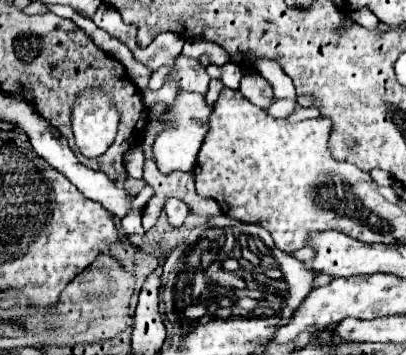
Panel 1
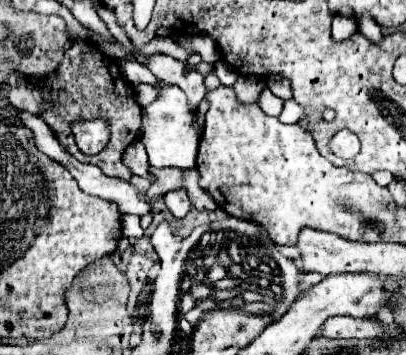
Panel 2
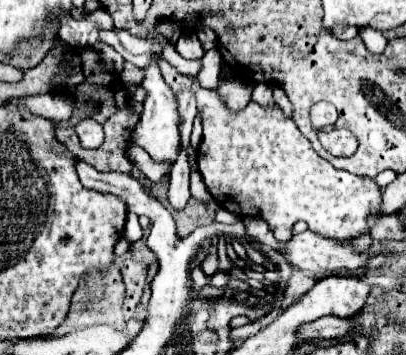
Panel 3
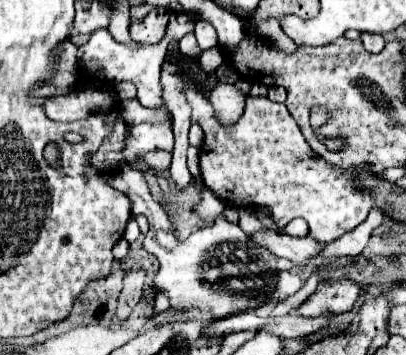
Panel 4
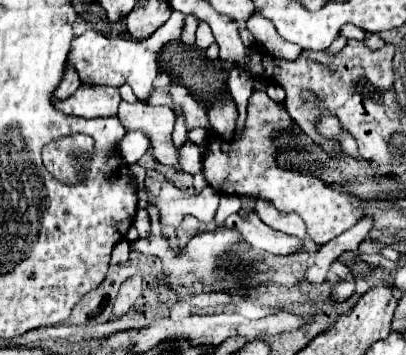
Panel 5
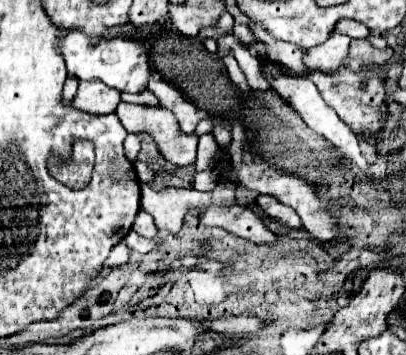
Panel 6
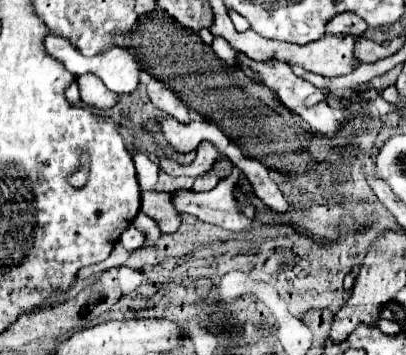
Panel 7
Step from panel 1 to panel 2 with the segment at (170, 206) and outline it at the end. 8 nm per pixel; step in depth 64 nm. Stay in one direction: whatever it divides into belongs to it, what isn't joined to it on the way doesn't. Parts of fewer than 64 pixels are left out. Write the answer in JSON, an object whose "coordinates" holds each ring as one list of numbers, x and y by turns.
{"coordinates":[[184,190,168,192,164,196,164,202,166,202,166,206,168,206,168,210,172,212,174,218,184,218,188,214,188,210,190,210,190,200,188,200]]}

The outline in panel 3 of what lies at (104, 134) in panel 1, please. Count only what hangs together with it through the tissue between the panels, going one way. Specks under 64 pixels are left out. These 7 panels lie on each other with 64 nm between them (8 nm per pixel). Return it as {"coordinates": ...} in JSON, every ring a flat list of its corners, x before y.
{"coordinates":[[82,120,80,124,76,124,74,130,84,148,100,148,104,142,102,124,98,124,96,120]]}

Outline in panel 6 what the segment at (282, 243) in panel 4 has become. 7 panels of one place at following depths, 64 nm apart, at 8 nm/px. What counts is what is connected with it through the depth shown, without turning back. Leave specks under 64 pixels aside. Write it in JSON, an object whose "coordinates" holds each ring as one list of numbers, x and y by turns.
{"coordinates":[[218,184,212,190,212,204,210,208,202,214,202,222,208,226,220,226,228,232,232,232,234,236,240,236,252,244,276,244,278,242,278,234,274,234,272,230,268,230,262,220,258,218,258,214,254,214,250,208,242,208,242,206,232,206,232,208,222,208,220,200,232,196,236,190,234,184]]}

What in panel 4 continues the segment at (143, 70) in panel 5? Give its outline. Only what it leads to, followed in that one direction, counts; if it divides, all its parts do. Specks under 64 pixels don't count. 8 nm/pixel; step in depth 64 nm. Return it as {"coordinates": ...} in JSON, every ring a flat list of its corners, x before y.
{"coordinates":[[170,14,170,22,166,26,166,36,160,44,156,46,124,46,118,44,110,32,106,28,94,32,88,40,88,44,78,48,78,62,82,66,86,66,90,72,94,72,96,76,100,76,102,80,110,82,110,84,118,84,122,80,130,80,136,84,138,88,138,100,142,106,146,108,166,108,164,100,162,100,162,84,160,84,160,66,166,58,166,48,170,44,170,40,180,40,184,34,194,30,194,22,190,16,186,14]]}

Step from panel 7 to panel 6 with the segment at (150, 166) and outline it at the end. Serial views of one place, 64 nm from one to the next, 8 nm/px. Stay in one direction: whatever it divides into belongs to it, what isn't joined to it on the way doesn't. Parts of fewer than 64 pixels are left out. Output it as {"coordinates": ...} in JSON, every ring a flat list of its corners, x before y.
{"coordinates":[[138,160,138,162,134,164,134,169,137,171,139,182,151,184,155,181,155,173,148,168,148,164,144,164,144,162,140,162,140,160]]}

